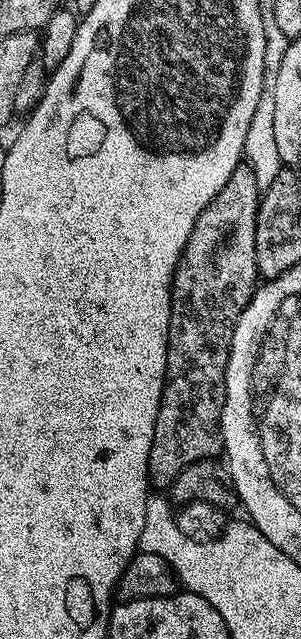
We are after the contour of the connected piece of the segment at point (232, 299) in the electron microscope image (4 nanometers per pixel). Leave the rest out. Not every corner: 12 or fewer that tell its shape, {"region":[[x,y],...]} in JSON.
{"region":[[240,164],[170,286],[150,481],[223,453],[230,341],[260,282]]}

